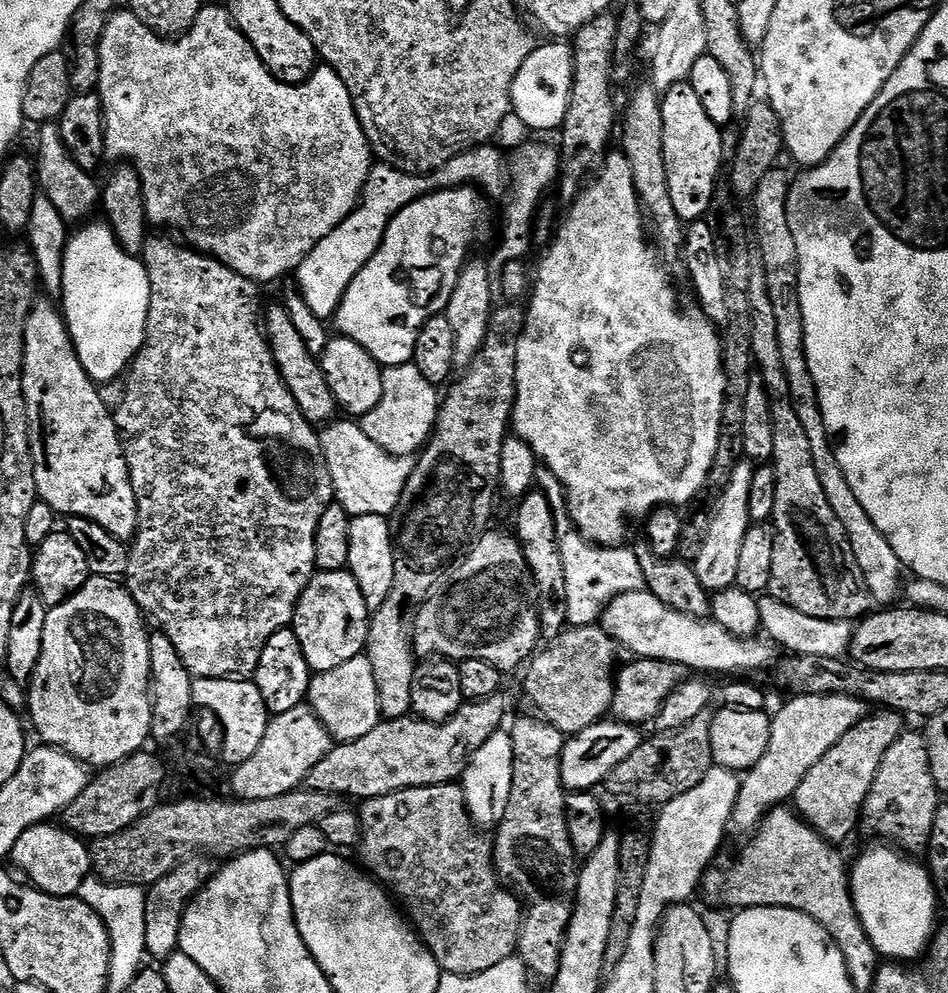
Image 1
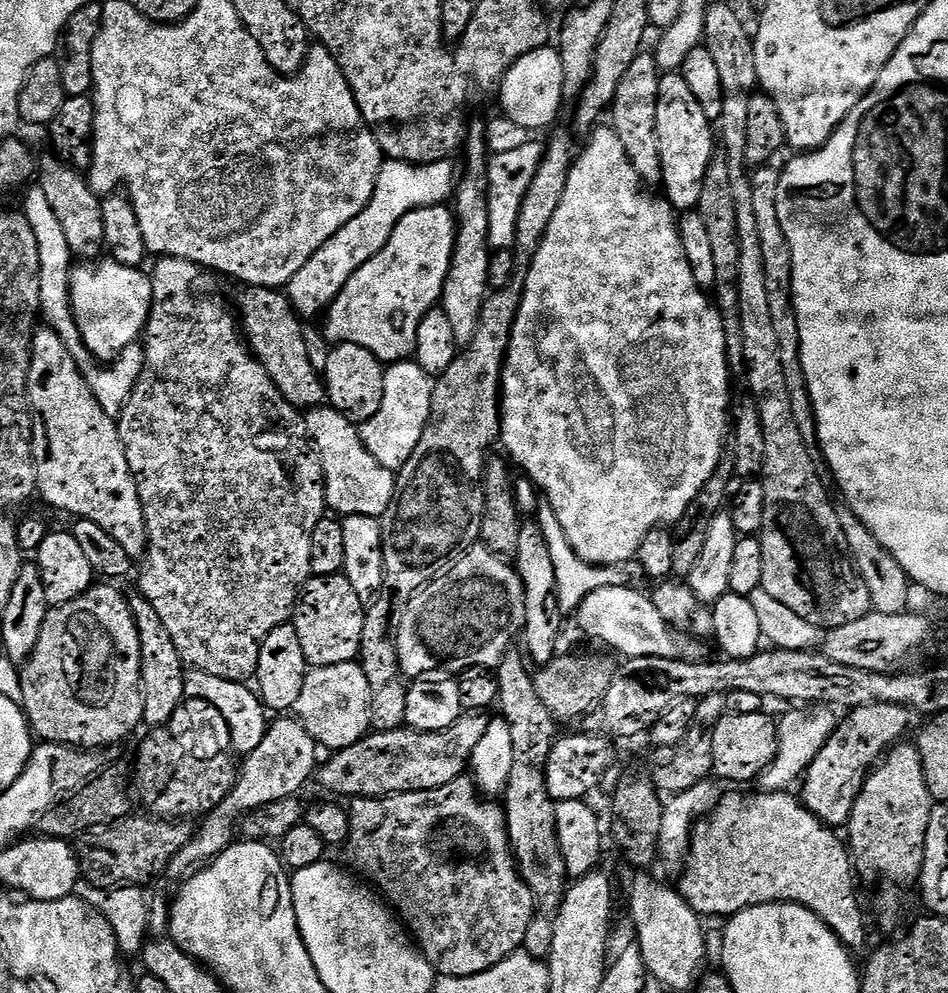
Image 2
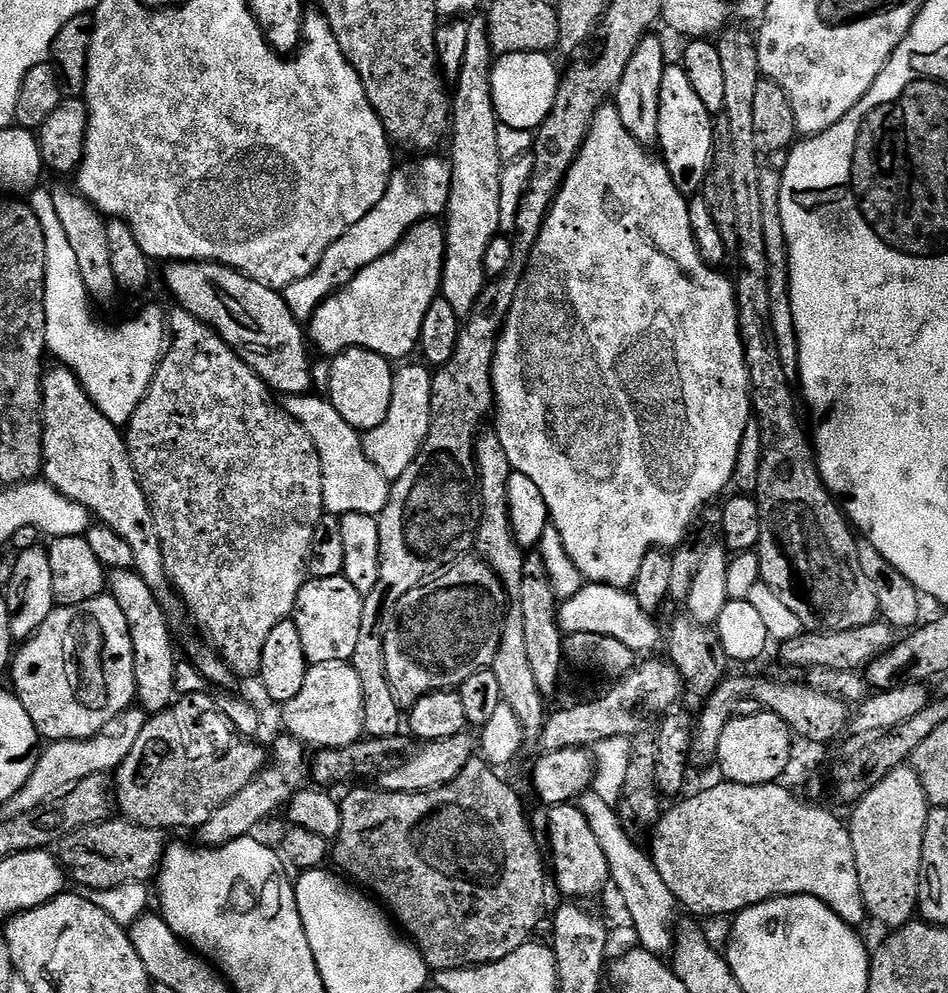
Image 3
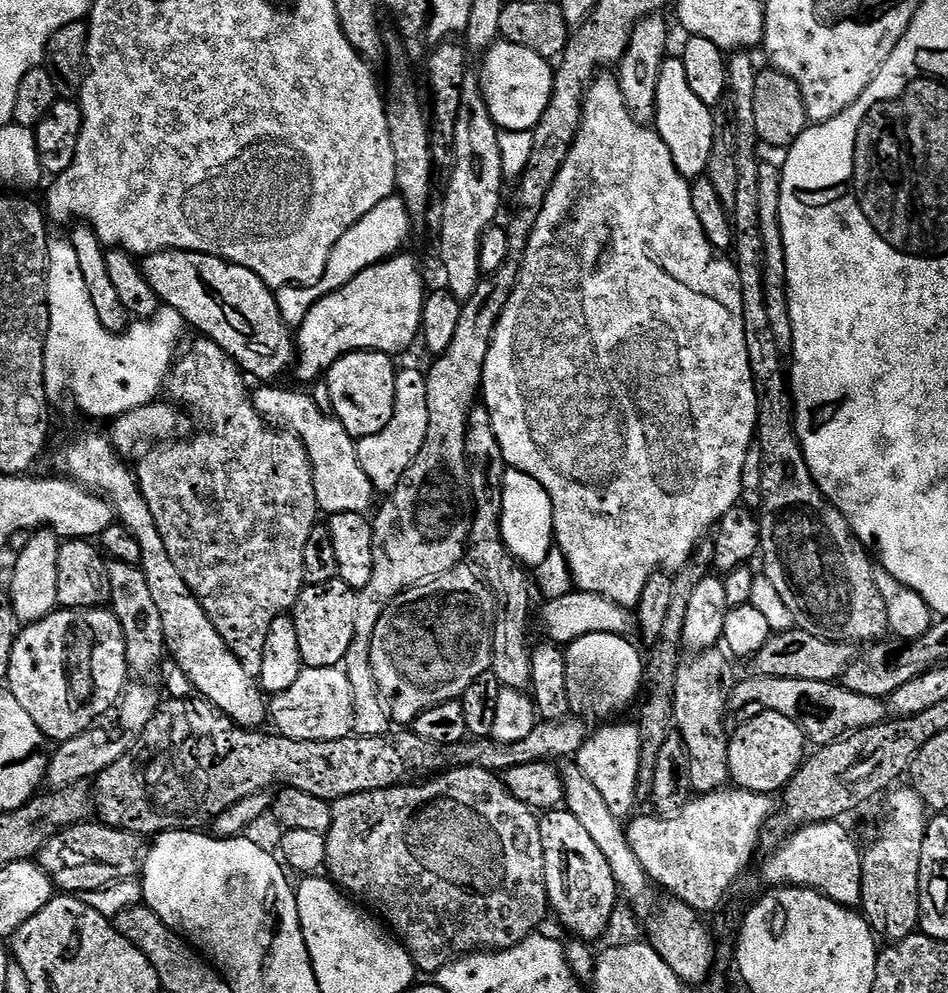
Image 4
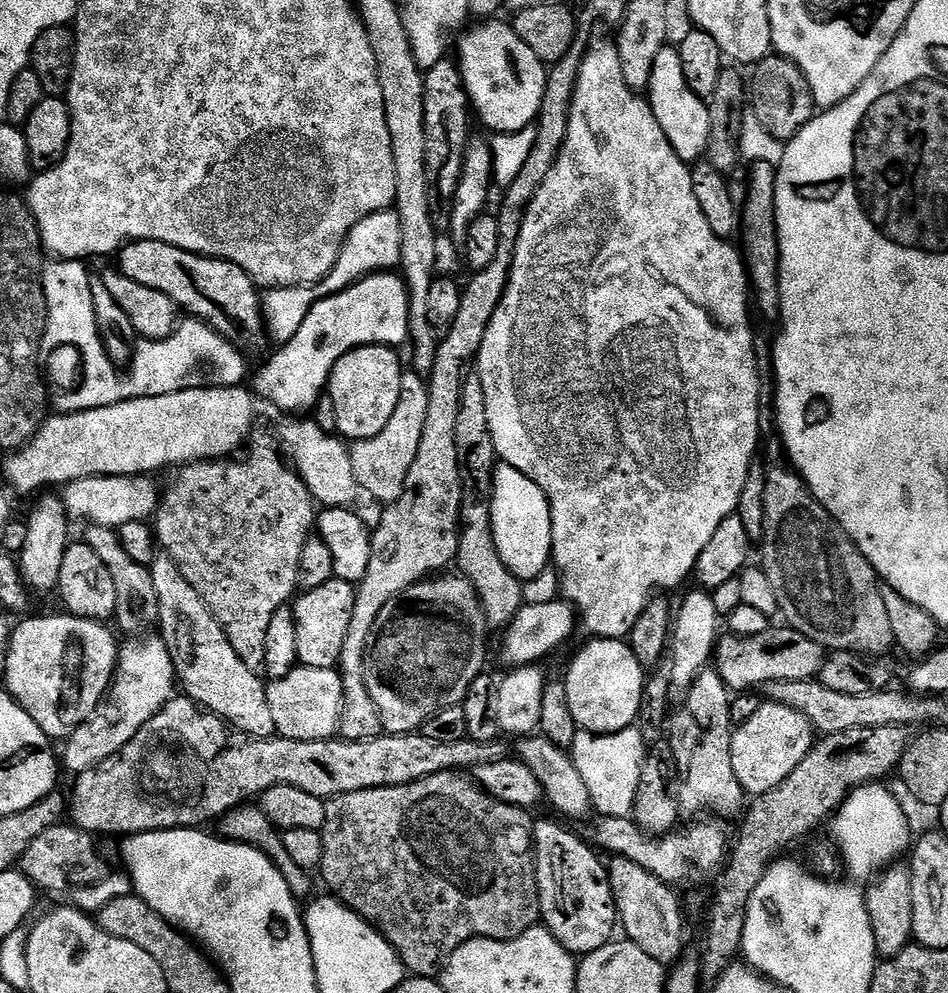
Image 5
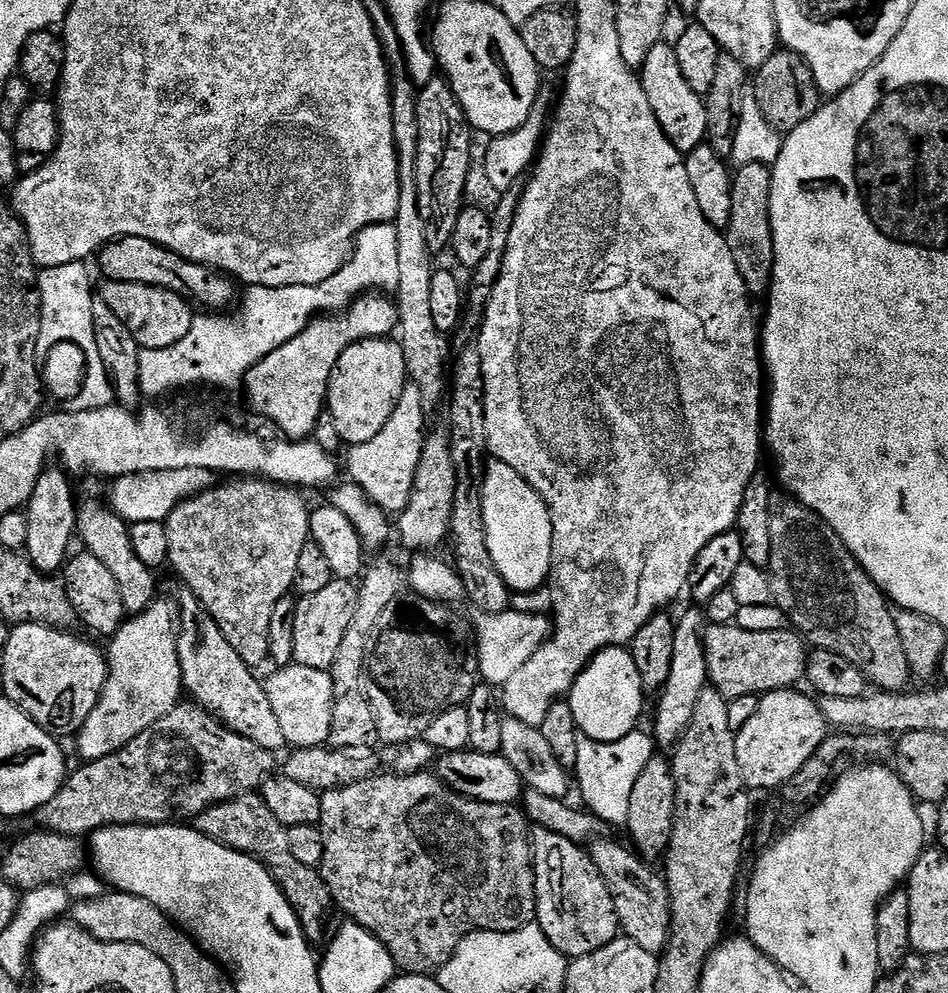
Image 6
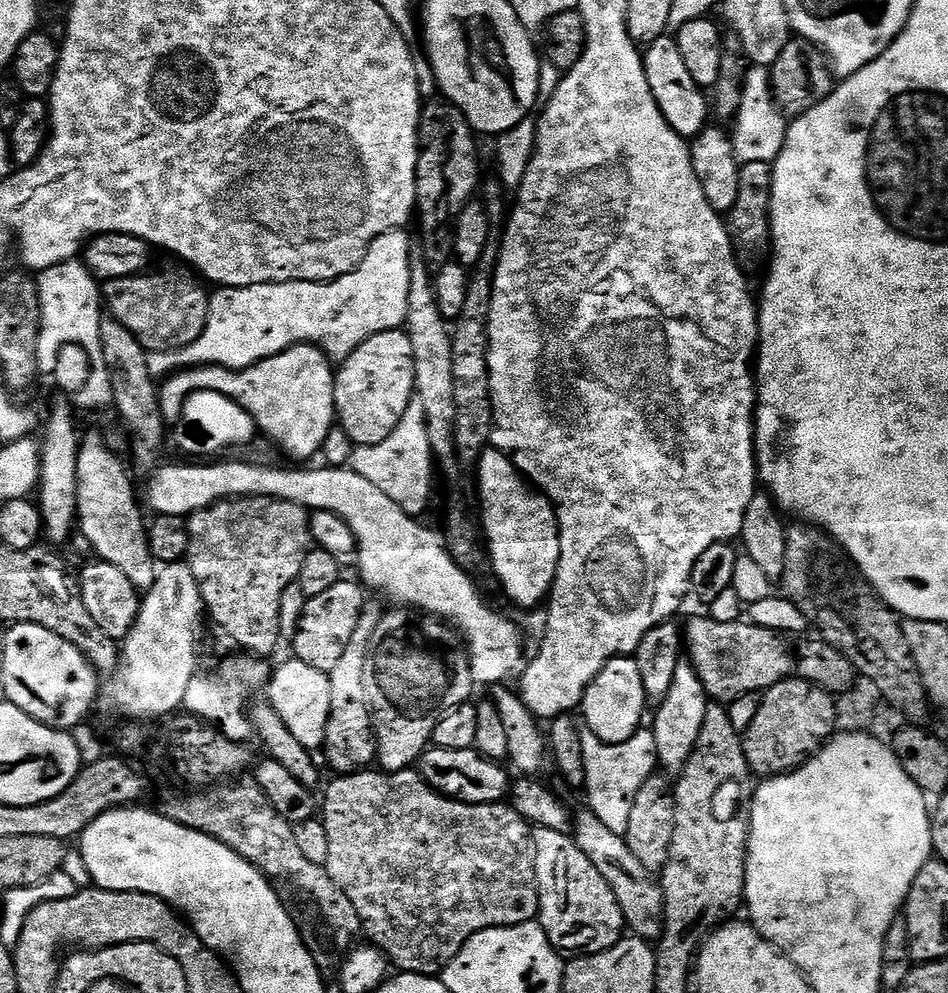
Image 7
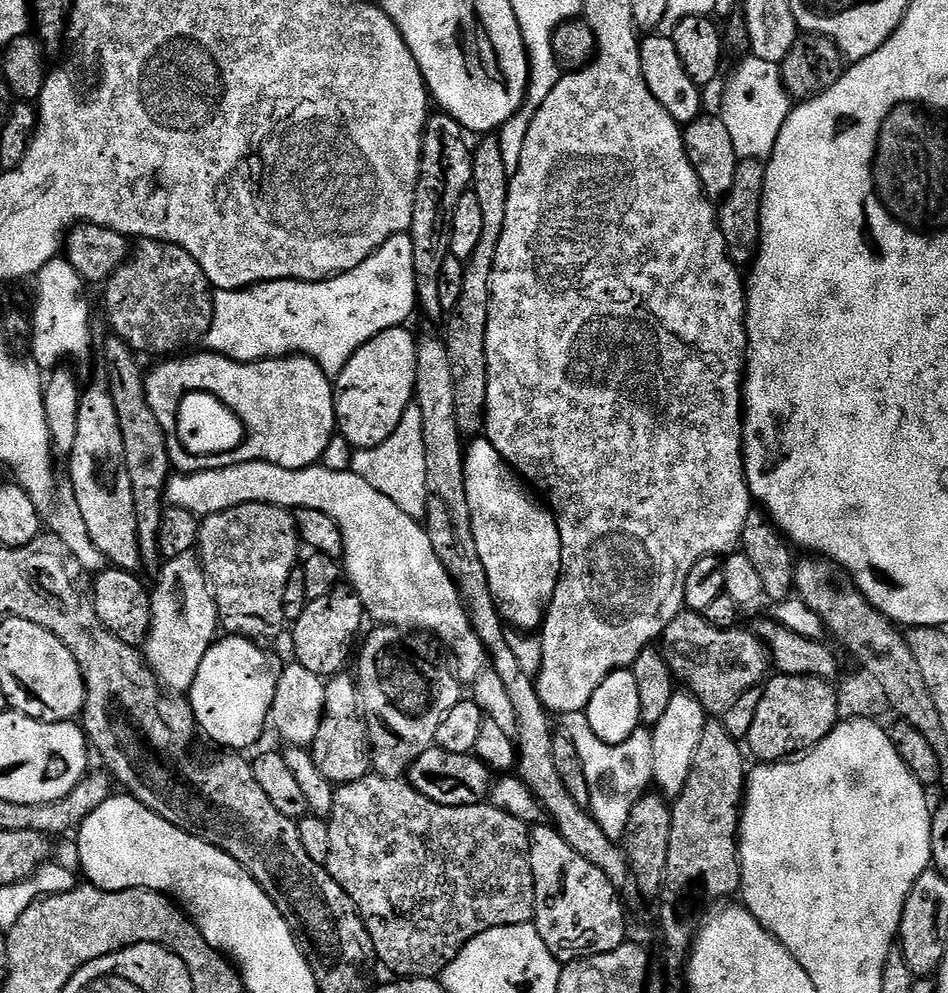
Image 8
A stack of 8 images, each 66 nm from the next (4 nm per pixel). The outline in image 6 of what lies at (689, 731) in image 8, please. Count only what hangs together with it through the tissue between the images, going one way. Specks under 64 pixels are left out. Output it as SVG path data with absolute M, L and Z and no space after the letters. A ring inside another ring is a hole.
M692 606L692 609L684 617L679 617L676 620L674 662L670 662L670 678L666 678L666 686L659 693L660 705L656 708L654 739L657 745L676 746L679 744L694 718L694 708L698 706L698 698L701 697L702 690L709 687L706 650L704 649L705 627L705 613L696 606Z

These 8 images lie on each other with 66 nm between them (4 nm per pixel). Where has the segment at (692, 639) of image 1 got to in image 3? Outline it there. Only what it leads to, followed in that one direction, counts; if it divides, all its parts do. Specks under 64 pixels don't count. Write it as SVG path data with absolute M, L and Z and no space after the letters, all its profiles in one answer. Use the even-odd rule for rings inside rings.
M585 583L583 587L563 601L558 608L561 632L568 636L574 634L602 634L606 638L618 638L622 646L630 646L637 654L652 654L656 647L661 647L660 628L655 624L653 613L642 610L631 591L612 588L609 584Z

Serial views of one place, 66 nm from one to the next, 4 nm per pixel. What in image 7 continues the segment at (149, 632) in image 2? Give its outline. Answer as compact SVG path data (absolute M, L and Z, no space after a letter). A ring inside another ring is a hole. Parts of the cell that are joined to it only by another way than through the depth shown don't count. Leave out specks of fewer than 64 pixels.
M84 436L77 458L76 518L79 534L81 532L88 539L89 546L97 552L95 555L99 559L110 562L110 566L118 566L118 570L130 578L137 590L154 586L158 562L148 549L146 519L136 505L126 464L124 469L123 462L104 445L100 436Z

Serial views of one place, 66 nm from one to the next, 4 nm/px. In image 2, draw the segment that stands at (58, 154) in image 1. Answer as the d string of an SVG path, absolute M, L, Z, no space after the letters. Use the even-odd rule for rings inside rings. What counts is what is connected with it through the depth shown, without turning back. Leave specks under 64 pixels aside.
M54 154L47 155L44 157L41 155L38 160L38 185L47 195L47 201L50 202L59 225L66 232L66 239L69 242L69 249L72 251L73 257L84 262L95 261L106 248L104 231L102 230L104 201L96 195L96 191L88 184L85 173L76 171L69 164L63 164Z

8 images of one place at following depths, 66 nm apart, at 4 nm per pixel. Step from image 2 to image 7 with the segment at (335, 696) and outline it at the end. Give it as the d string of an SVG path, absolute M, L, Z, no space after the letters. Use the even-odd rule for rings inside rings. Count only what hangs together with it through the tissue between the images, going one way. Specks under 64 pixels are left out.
M289 658L285 664L280 664L271 673L266 685L267 703L282 718L286 730L302 742L309 750L318 750L323 747L326 722L330 712L330 682L328 673L314 670L314 666L306 666L306 662Z

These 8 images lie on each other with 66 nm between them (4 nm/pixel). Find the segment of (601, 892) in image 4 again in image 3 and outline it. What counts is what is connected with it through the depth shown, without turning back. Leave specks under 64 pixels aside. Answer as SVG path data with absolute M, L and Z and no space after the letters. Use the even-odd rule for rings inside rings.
M575 803L553 804L547 812L548 840L552 843L550 872L556 875L561 894L576 902L584 902L587 896L599 897L610 881L608 863L602 846L598 846L598 838L594 838L594 830L590 830L590 822L586 822L586 814Z

